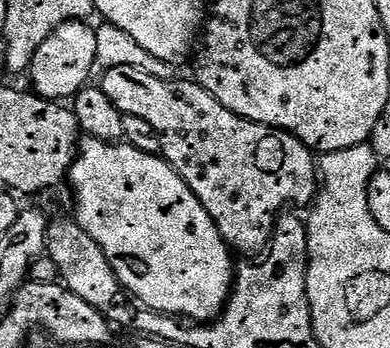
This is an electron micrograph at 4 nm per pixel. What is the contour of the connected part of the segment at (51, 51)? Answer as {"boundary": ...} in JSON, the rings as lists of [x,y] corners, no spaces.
{"boundary":[[[67,20],[37,50],[29,69],[29,77],[35,83],[34,91],[44,100],[67,102],[83,88],[88,87],[91,71],[97,68],[97,32],[90,23]]]}

